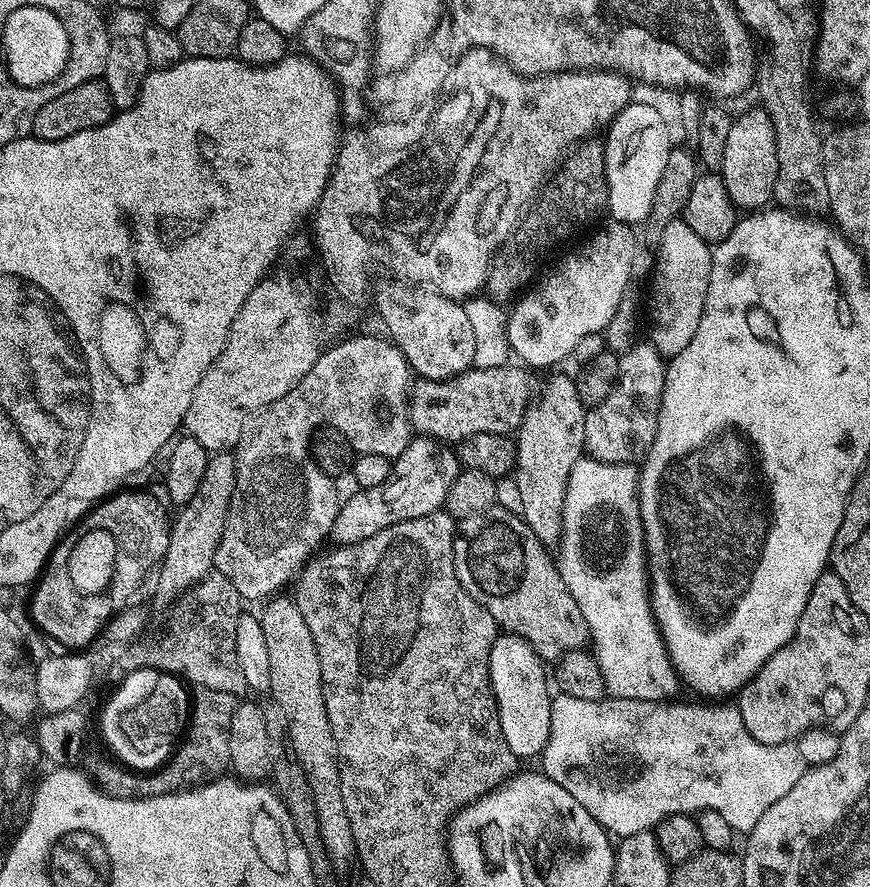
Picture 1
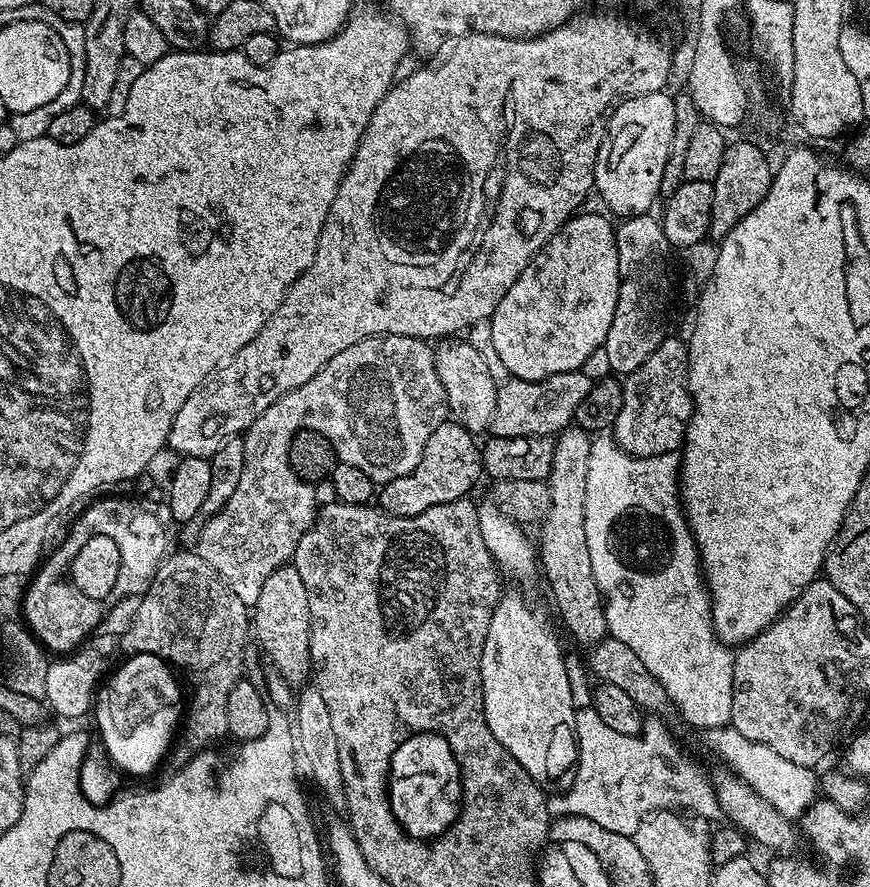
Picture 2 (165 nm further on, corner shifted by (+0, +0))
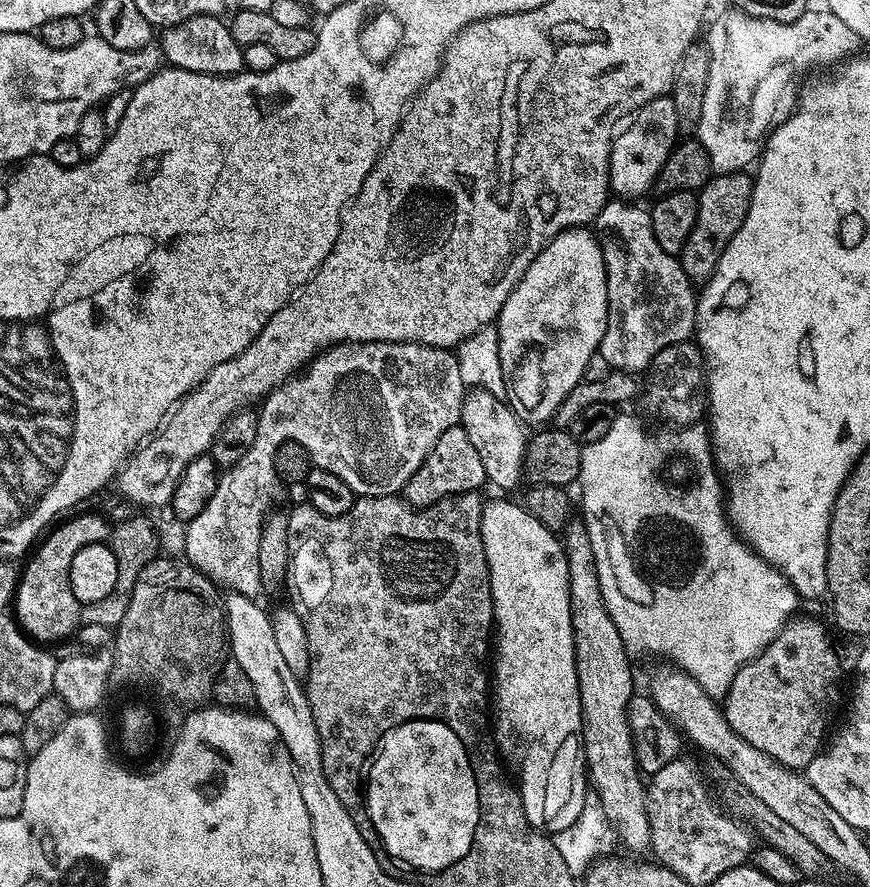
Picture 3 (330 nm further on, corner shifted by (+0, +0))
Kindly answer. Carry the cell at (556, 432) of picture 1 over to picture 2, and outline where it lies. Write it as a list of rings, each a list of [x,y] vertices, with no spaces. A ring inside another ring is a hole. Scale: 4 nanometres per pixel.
[[[569,426],[555,437],[553,468],[546,483],[549,490],[548,513],[539,525],[538,564],[544,568],[552,600],[568,632],[587,646],[605,639],[608,623],[602,593],[590,566],[590,550],[586,550],[586,470],[590,470],[590,446],[593,437],[577,426]]]

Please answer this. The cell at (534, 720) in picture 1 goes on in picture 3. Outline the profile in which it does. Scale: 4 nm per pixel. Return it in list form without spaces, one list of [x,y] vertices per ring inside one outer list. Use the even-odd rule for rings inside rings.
[[[488,500],[480,515],[480,533],[482,534],[482,546],[488,563],[490,574],[490,590],[492,591],[492,618],[494,621],[494,739],[501,757],[510,759],[516,763],[520,771],[518,787],[524,816],[537,830],[547,829],[549,833],[562,830],[565,826],[563,819],[556,820],[556,815],[567,806],[576,792],[576,775],[582,772],[582,706],[578,694],[578,674],[576,673],[576,643],[572,633],[572,611],[570,610],[570,590],[568,589],[568,563],[564,553],[564,545],[561,537],[552,532],[534,514],[529,512],[523,503],[515,504],[512,500]]]

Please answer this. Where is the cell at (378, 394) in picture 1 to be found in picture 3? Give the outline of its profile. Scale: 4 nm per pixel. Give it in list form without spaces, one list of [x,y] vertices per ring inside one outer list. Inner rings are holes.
[[[389,340],[334,344],[331,348],[323,349],[302,373],[284,381],[269,396],[264,397],[258,408],[256,418],[258,434],[254,434],[254,447],[264,448],[264,456],[276,456],[278,446],[282,446],[282,442],[297,440],[299,444],[306,446],[315,467],[326,470],[330,474],[338,474],[338,478],[342,478],[346,482],[346,486],[350,486],[350,490],[356,493],[357,497],[390,496],[393,495],[393,492],[403,489],[404,483],[412,477],[414,470],[418,470],[418,466],[422,466],[426,454],[430,454],[430,450],[434,450],[438,438],[442,438],[442,434],[446,434],[446,430],[459,425],[465,391],[466,385],[461,376],[457,358],[451,349],[431,347],[428,344],[390,342]]]

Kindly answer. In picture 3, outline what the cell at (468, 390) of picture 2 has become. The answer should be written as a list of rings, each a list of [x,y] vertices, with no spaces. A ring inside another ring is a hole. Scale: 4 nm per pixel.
[[[472,386],[464,393],[464,405],[460,415],[459,427],[466,430],[478,458],[482,458],[482,470],[487,483],[500,488],[512,488],[522,480],[524,471],[524,450],[529,437],[524,436],[525,425],[512,411],[512,405],[495,396],[486,388]]]

